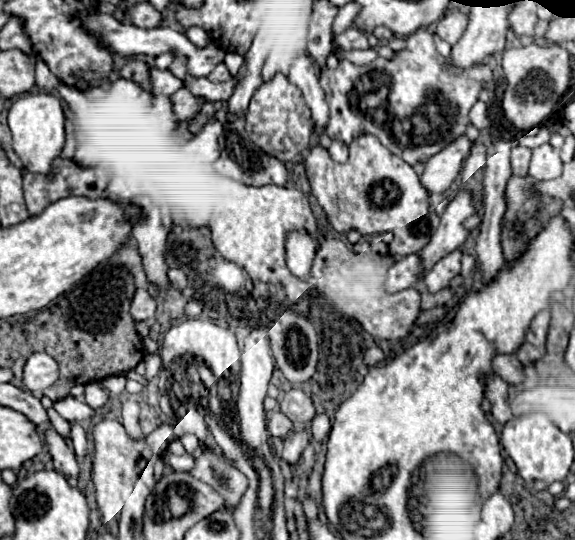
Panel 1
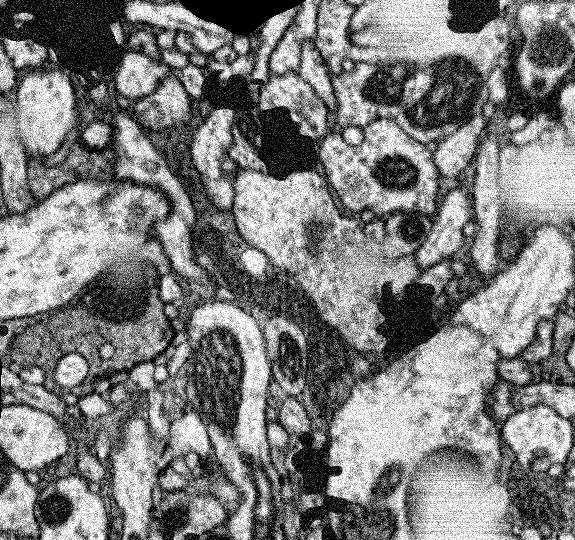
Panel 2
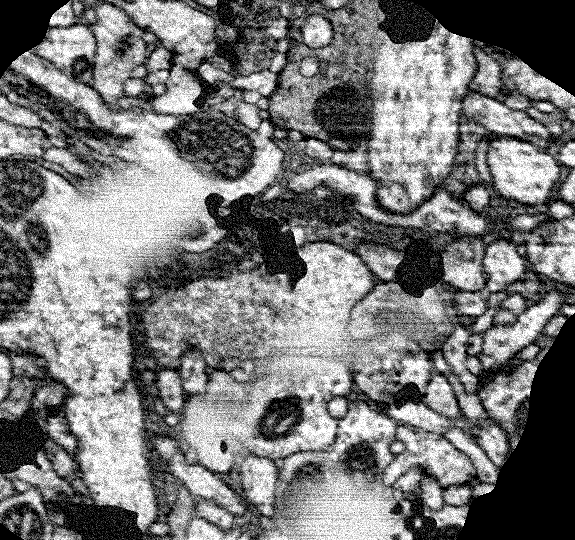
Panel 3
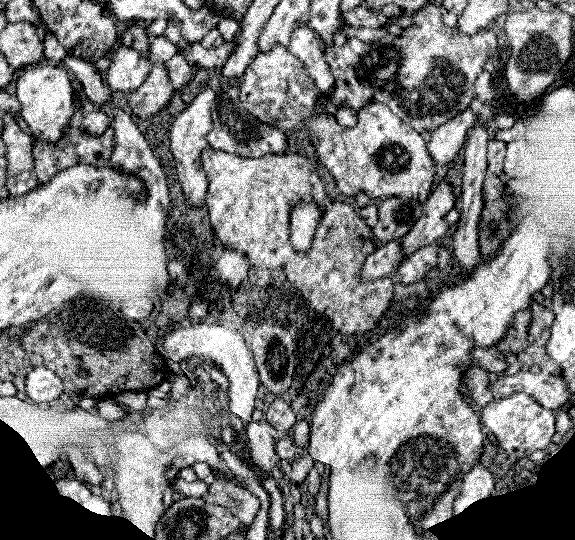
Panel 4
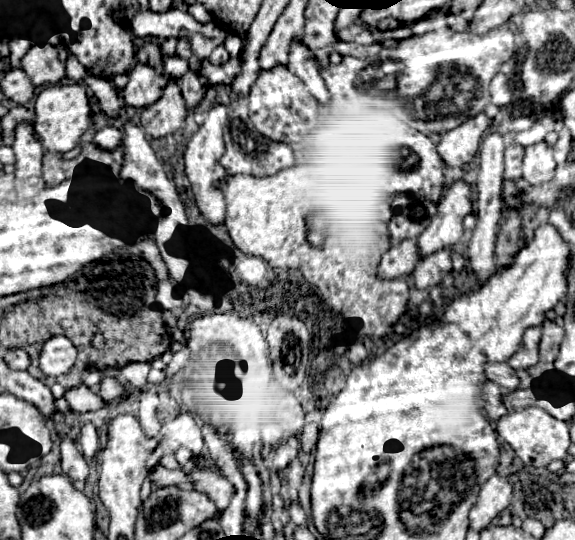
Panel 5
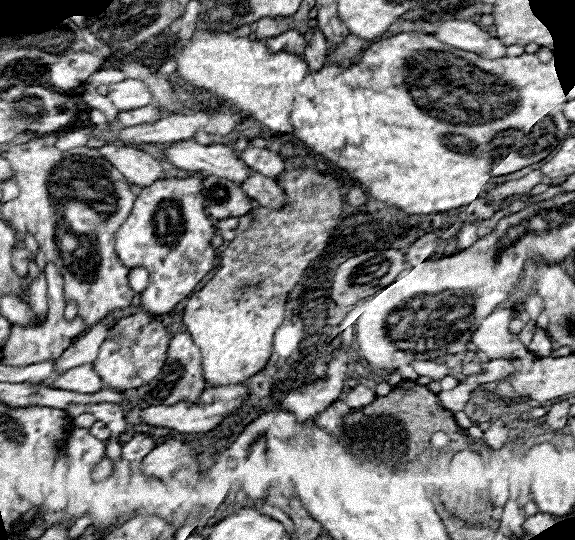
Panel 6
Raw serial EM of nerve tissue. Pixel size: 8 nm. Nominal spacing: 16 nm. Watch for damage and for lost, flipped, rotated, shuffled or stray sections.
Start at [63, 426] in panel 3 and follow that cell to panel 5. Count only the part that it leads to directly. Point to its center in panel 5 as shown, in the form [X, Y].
[527, 356]

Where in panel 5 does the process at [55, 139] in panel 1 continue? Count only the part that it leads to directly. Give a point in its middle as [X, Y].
[63, 117]

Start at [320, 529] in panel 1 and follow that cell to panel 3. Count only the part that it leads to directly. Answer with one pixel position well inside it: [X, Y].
[1, 140]

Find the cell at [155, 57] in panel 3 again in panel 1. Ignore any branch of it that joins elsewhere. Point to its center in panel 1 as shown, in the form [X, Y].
[185, 462]

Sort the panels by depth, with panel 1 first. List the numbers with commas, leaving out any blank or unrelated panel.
1, 4, 5, 2, 6, 3

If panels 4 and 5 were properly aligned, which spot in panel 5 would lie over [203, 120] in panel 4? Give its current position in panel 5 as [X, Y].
[216, 143]

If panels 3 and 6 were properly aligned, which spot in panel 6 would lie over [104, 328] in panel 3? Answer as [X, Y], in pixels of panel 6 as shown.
[345, 140]

